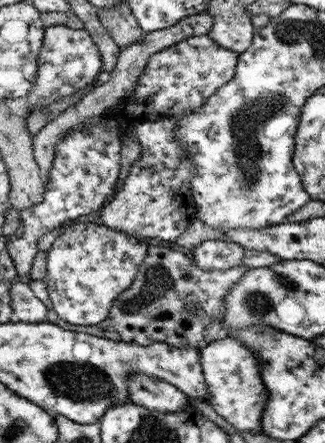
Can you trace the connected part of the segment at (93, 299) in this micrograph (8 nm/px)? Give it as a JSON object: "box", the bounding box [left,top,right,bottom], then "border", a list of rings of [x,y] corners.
{"box":[44,223,149,326],"border":[[[76,223],[63,227],[61,235],[52,243],[47,253],[47,272],[44,284],[48,290],[53,310],[71,324],[91,326],[99,324],[111,313],[115,300],[131,288],[140,266],[148,256],[149,243],[127,233],[113,230],[100,223]]]}

